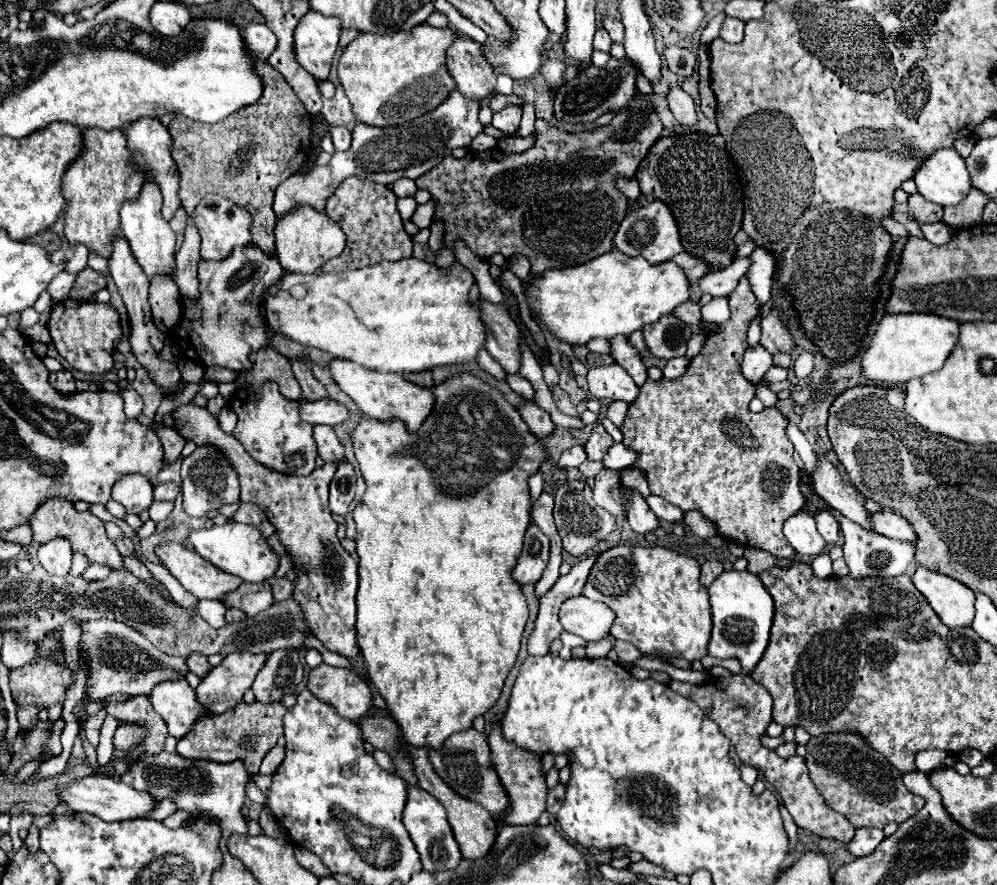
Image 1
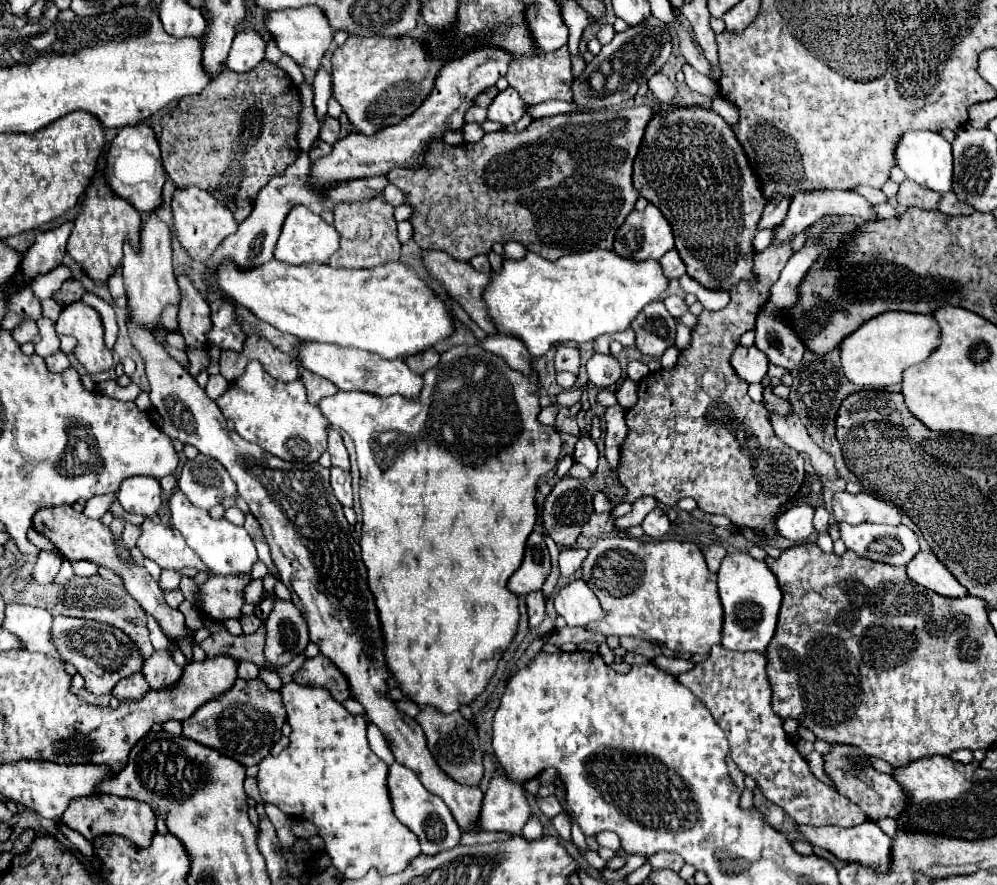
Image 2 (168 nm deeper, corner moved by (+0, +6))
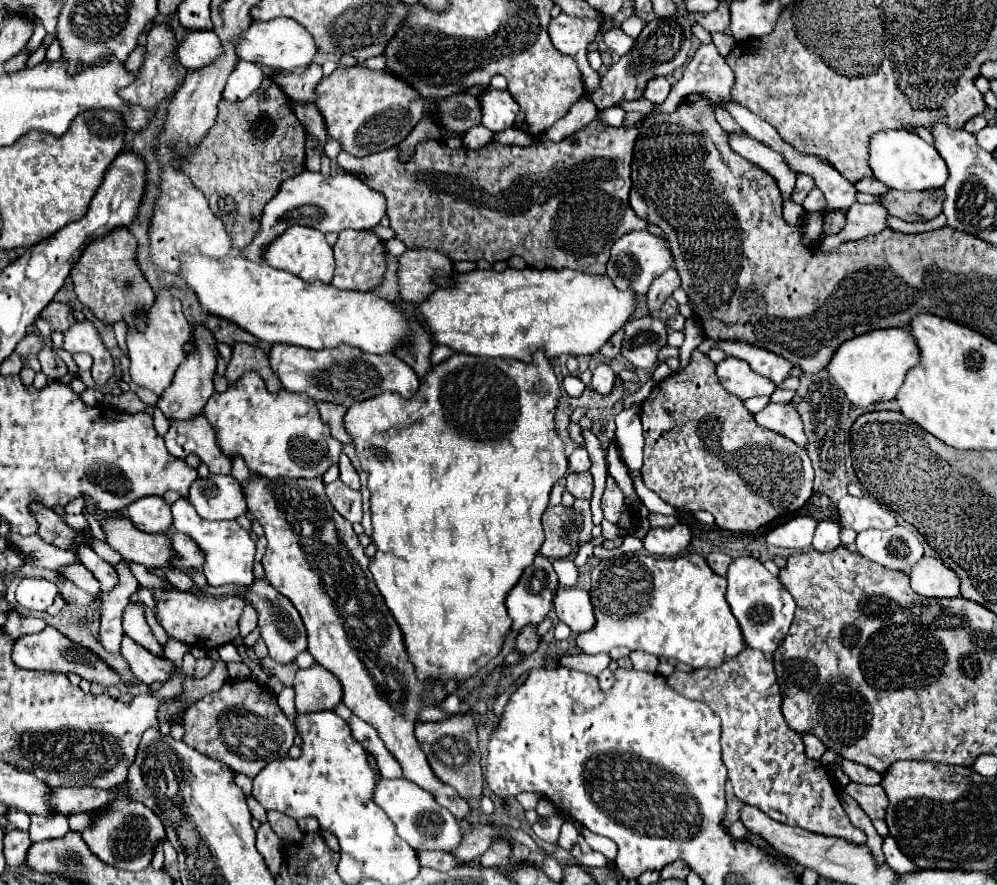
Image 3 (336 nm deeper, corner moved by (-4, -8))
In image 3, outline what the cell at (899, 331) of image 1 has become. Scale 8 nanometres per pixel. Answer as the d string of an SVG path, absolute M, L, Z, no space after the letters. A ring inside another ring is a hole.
M888 328L866 332L864 336L854 336L854 340L840 344L826 370L854 406L868 408L876 402L892 400L902 386L908 368L916 366L918 360L920 352L908 328Z

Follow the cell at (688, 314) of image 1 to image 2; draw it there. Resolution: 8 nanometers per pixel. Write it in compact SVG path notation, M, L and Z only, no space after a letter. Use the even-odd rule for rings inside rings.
M668 296L668 298L664 300L664 304L666 304L668 312L670 312L674 318L680 318L684 312L688 312L688 304L686 304L684 298L680 298L680 296Z

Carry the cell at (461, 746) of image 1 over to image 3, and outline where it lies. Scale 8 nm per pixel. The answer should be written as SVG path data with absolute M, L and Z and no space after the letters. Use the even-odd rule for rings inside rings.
M479 701L468 712L462 712L458 716L448 718L448 720L442 720L442 722L416 722L416 726L414 726L416 740L418 740L420 748L424 750L434 776L438 780L442 780L444 784L452 786L466 800L482 796L484 776L482 776L482 768L480 768L478 736L476 736L476 730L474 730L476 724L474 724L472 714L475 712L484 714L486 711L486 704Z

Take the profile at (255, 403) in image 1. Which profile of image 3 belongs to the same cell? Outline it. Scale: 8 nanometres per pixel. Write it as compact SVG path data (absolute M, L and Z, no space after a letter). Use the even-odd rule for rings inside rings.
M246 372L226 392L214 392L204 406L204 416L216 432L220 450L234 458L240 454L250 472L266 478L314 478L338 462L342 444L320 420L316 402L304 394L280 390L272 394L256 372Z

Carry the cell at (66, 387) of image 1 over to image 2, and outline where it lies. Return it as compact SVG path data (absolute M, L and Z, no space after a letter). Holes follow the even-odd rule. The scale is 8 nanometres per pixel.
M56 352L56 354L48 356L46 364L48 364L48 370L52 370L52 372L64 372L70 366L70 362L68 362L68 358L66 358L64 352Z

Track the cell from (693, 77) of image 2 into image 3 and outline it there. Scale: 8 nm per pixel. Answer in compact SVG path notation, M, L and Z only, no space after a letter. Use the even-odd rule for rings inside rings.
M714 106L714 108L716 108L716 120L718 120L718 124L720 124L728 134L742 134L742 132L744 132L726 110L722 110L722 108L718 108L718 106Z

